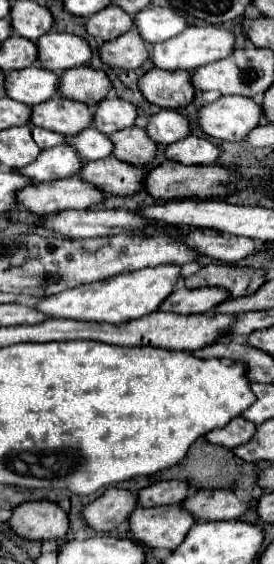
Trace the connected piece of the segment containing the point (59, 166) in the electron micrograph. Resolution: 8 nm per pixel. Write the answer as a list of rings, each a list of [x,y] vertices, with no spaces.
[[[60,144],[48,150],[42,150],[38,154],[38,158],[16,170],[20,176],[29,178],[32,182],[46,182],[74,176],[76,170],[80,168],[82,160],[78,158],[76,152],[72,152],[72,148],[68,144]]]

